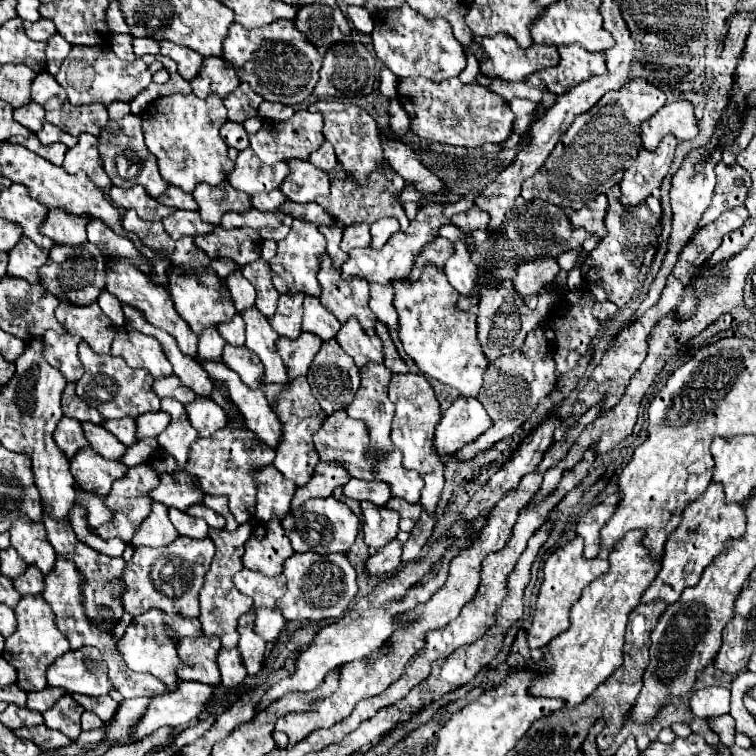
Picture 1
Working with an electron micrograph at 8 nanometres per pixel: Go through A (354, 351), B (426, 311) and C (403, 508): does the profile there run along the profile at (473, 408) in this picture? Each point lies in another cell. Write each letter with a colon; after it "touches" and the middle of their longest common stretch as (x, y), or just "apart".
A: apart
B: touches (468, 396)
C: apart

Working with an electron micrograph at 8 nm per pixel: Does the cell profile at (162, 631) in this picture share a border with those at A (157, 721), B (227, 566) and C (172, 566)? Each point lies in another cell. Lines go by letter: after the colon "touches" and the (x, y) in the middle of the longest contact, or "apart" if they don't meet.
A: touches (175, 691)
B: touches (201, 625)
C: touches (166, 612)

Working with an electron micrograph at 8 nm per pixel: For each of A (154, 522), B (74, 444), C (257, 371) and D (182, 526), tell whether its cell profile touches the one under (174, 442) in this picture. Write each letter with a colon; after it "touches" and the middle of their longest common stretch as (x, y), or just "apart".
A: apart
B: apart
C: apart
D: apart

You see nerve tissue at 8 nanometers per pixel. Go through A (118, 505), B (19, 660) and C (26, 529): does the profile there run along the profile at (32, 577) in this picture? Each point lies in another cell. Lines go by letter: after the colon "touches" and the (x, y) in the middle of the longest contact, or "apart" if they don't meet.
A: apart
B: touches (31, 595)
C: touches (37, 568)

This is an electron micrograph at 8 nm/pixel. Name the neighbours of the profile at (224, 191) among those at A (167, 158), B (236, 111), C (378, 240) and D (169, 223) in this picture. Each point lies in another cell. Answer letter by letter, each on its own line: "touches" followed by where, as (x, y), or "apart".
A: touches (207, 184)
B: apart
C: apart
D: touches (204, 220)

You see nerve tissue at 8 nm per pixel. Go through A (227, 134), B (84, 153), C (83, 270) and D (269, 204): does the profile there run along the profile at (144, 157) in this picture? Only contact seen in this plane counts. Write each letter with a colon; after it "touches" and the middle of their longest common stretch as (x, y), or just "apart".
A: apart
B: touches (102, 164)
C: apart
D: apart

